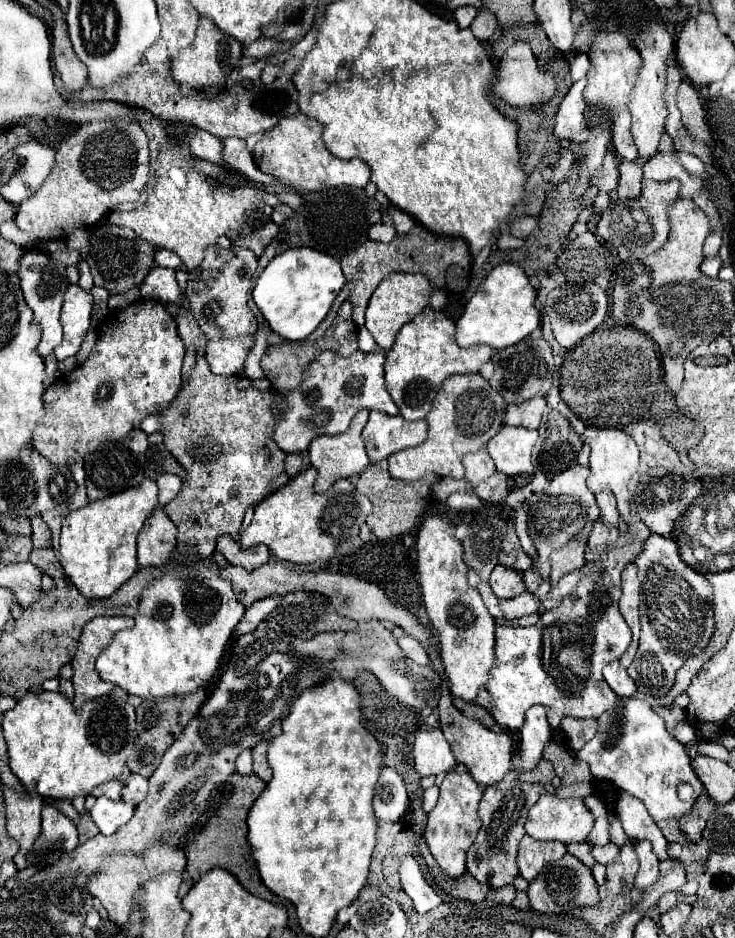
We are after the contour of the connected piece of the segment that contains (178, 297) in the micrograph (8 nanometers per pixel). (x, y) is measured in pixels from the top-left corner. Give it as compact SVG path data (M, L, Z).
M162 266L152 268L150 274L146 276L146 280L142 282L140 290L142 290L142 294L152 292L156 298L160 298L164 302L172 302L172 304L182 306L184 294L174 278L174 270L170 270L170 268L162 268Z

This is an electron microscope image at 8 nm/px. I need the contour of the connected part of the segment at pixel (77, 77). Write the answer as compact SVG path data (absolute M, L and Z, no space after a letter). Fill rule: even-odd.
M52 8L52 56L54 66L62 76L62 84L68 92L80 92L86 86L86 66L74 56L66 22L58 8Z

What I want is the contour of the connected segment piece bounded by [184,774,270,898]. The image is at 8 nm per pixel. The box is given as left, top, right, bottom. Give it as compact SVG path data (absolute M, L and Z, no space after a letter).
M232 774L228 784L232 786L232 794L220 804L220 808L216 810L216 814L208 820L208 824L202 828L200 834L194 836L192 842L186 844L184 852L186 852L186 876L192 880L192 882L198 882L202 874L214 870L214 868L222 868L222 870L228 870L230 874L236 876L236 880L248 890L252 892L254 896L266 896L270 898L270 892L264 888L260 876L258 876L258 870L256 870L256 864L250 856L250 848L246 844L246 816L248 816L248 810L250 806L254 804L254 800L262 794L264 790L264 782L256 776L256 774L250 774L250 776L242 776L242 774Z

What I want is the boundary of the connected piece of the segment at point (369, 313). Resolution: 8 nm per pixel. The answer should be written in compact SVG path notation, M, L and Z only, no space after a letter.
M394 272L388 274L380 286L374 290L368 308L366 308L366 328L368 332L374 336L376 344L388 352L394 344L394 338L398 334L398 330L410 322L426 304L428 304L428 296L432 292L430 282L426 280L426 276L422 274L404 274L404 272Z

